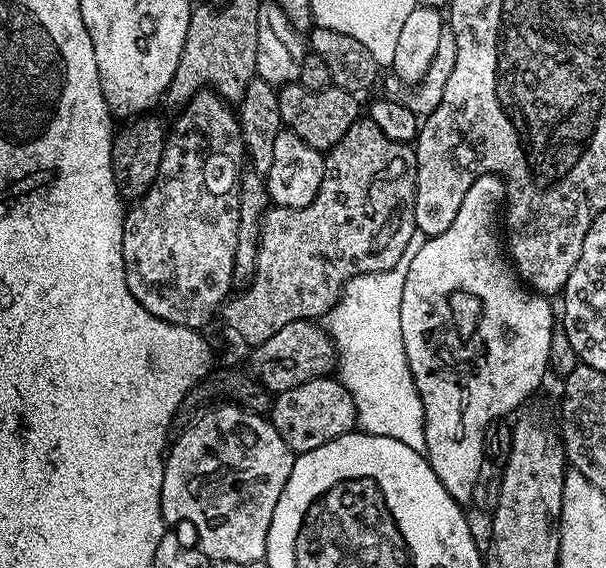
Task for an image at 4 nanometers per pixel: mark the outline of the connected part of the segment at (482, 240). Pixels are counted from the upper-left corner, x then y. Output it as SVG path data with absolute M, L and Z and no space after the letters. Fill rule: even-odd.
M478 176L472 186L468 186L468 194L464 194L464 202L460 202L460 210L456 210L456 218L448 230L440 234L423 239L415 256L409 257L410 269L408 276L404 278L404 294L400 302L400 334L410 336L410 349L406 351L408 366L418 368L414 376L414 384L426 384L426 396L422 400L434 400L434 424L450 424L450 432L434 432L434 456L429 460L430 464L442 464L442 476L440 482L446 485L448 494L459 504L466 506L474 496L474 487L478 484L478 475L482 472L482 460L484 461L484 434L486 432L474 432L474 424L482 424L482 416L494 416L490 408L503 408L506 411L506 400L514 400L514 392L522 392L522 384L530 384L530 368L551 367L550 347L556 333L556 312L550 309L551 301L547 297L524 286L517 272L514 271L504 244L494 235L500 228L500 209L506 202L506 182L500 176ZM506 376L514 376L514 392L506 392ZM458 424L466 424L466 432L458 432Z

